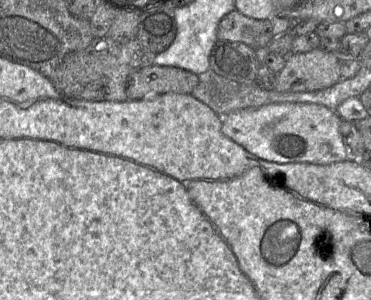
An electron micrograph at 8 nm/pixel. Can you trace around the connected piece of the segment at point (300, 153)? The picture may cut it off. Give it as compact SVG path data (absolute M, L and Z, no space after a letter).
M271 103L231 112L222 117L222 133L254 156L276 163L327 165L351 158L340 132L342 119L335 110L314 103Z

